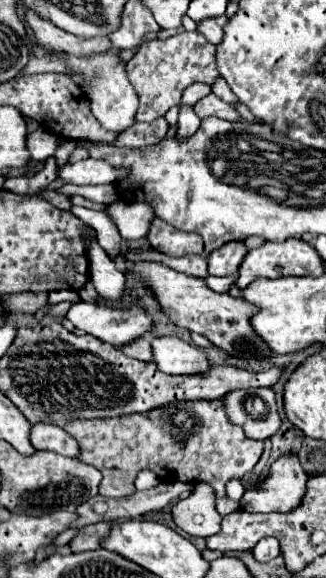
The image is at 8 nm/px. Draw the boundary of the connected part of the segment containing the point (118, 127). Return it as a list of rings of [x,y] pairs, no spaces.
[[[112,51],[112,55],[92,55],[92,59],[72,59],[72,55],[58,55],[68,59],[70,67],[78,73],[82,73],[88,89],[88,101],[92,107],[92,115],[100,121],[102,127],[114,131],[114,133],[122,133],[128,127],[134,125],[134,117],[138,111],[138,95],[134,91],[134,87],[128,83],[128,75],[126,75],[126,63],[120,63],[118,53]]]

